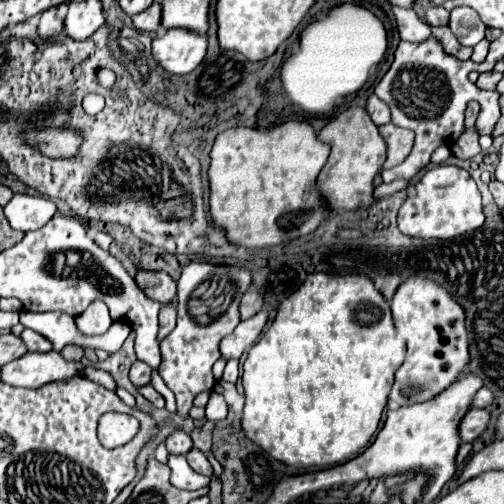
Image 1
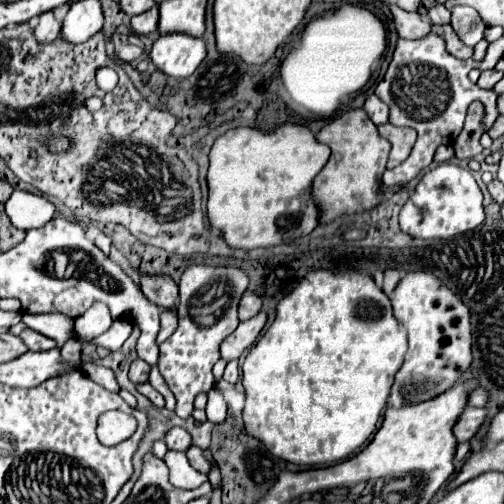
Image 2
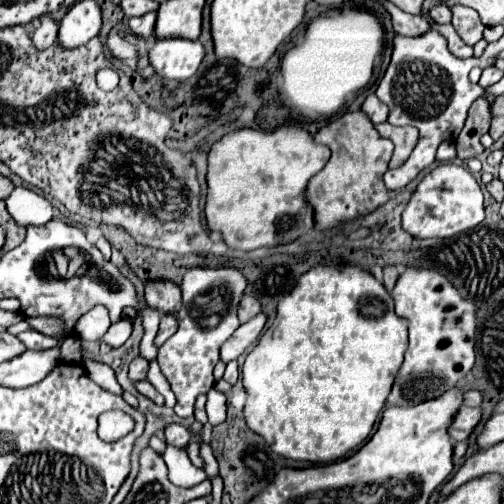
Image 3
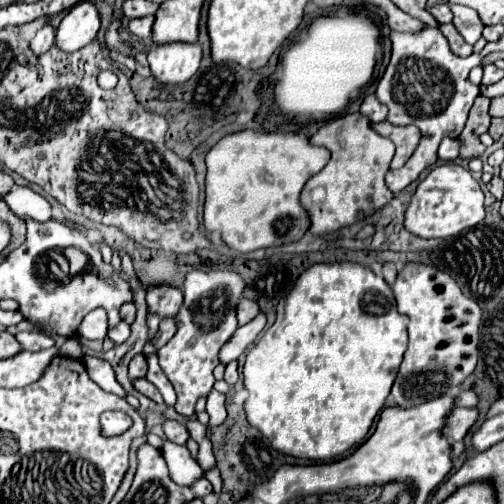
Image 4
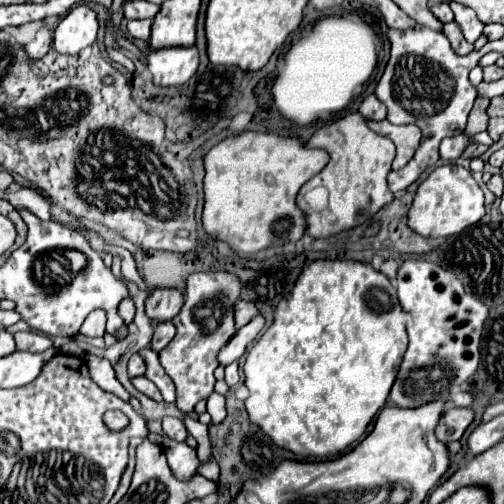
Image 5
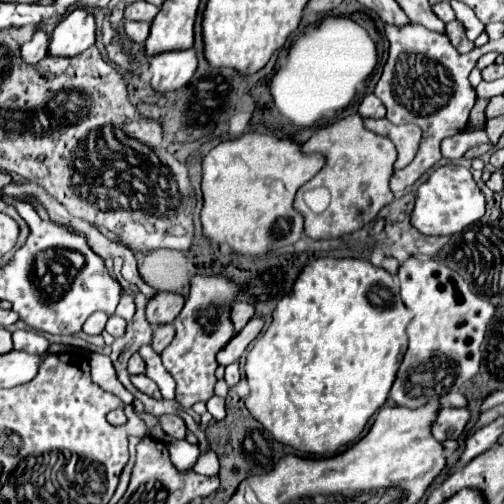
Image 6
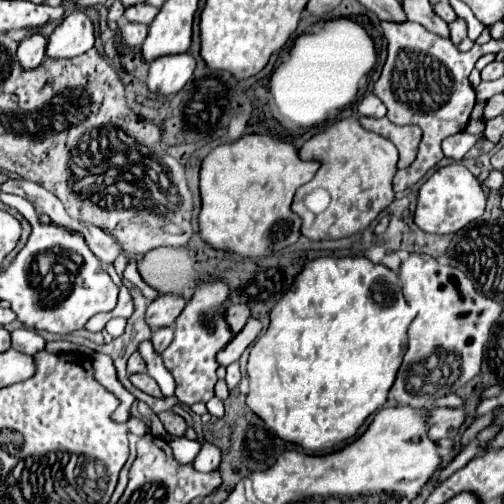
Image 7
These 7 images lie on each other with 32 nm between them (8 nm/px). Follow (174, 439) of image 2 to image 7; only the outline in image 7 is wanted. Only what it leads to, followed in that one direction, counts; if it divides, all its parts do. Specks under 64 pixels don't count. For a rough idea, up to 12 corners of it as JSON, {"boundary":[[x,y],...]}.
{"boundary":[[174,412],[158,418],[170,436],[184,436],[186,422]]}

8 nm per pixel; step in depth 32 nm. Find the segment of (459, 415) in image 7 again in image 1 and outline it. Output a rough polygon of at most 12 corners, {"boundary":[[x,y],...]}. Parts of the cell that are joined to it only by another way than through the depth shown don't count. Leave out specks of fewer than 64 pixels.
{"boundary":[[470,408],[460,424],[464,442],[480,438],[490,424],[488,408]]}

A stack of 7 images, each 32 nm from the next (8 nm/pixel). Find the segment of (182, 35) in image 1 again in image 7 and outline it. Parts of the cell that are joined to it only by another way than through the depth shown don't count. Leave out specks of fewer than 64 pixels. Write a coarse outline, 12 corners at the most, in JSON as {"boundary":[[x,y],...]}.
{"boundary":[[190,52],[150,62],[148,88],[168,96],[184,88],[196,68]]}

